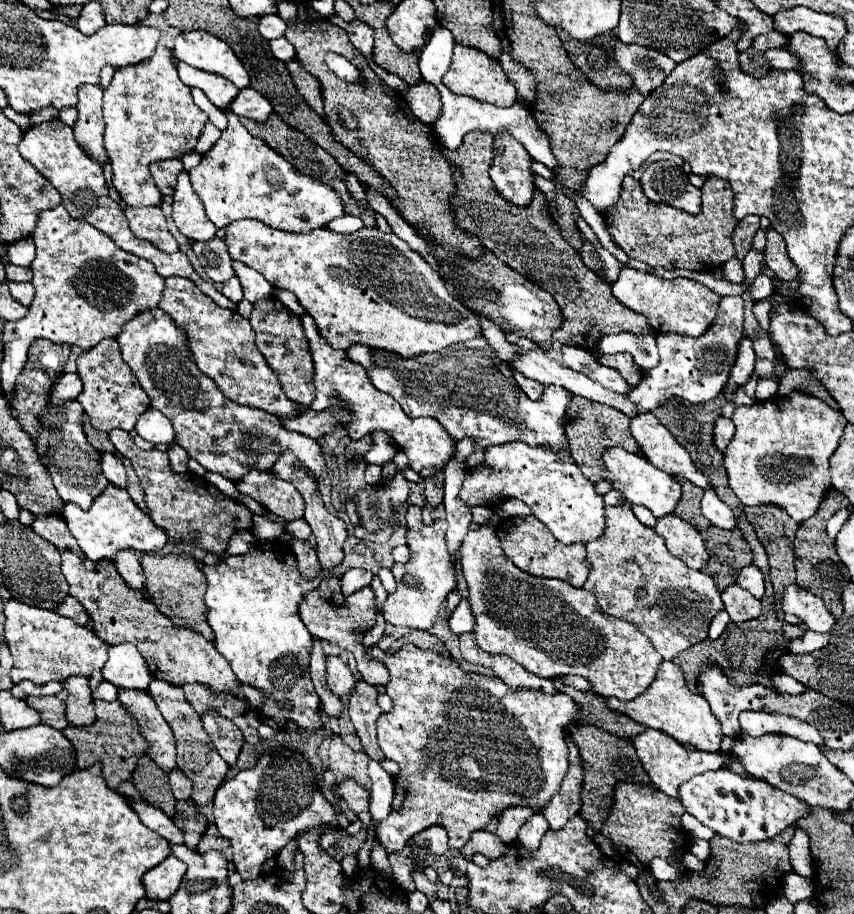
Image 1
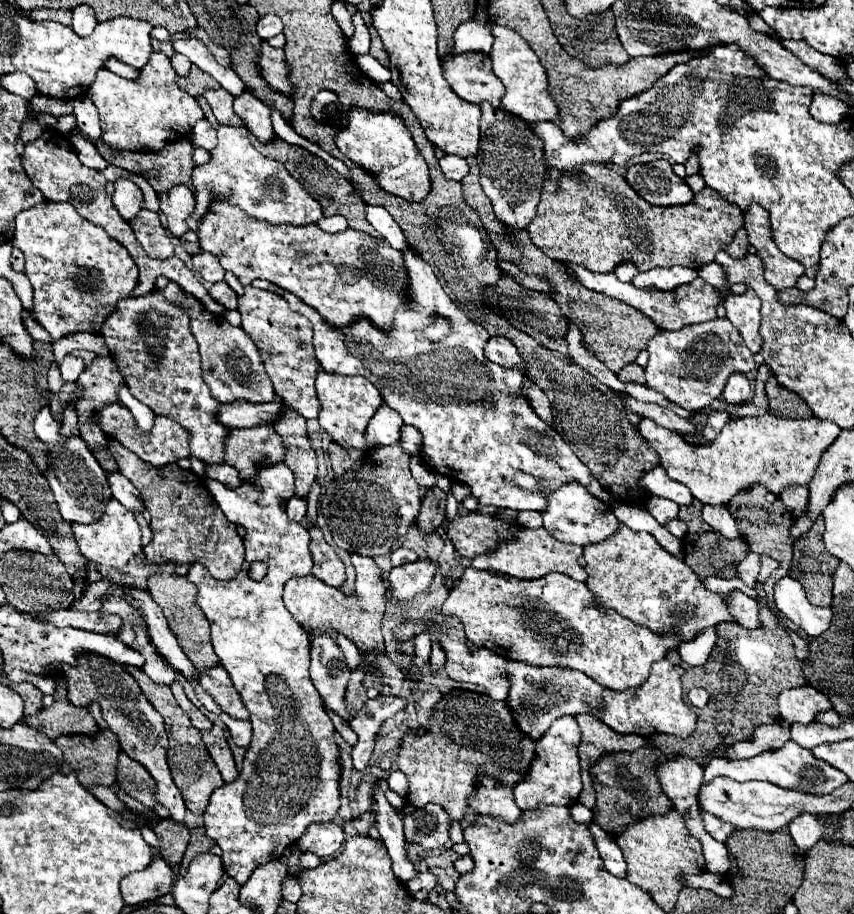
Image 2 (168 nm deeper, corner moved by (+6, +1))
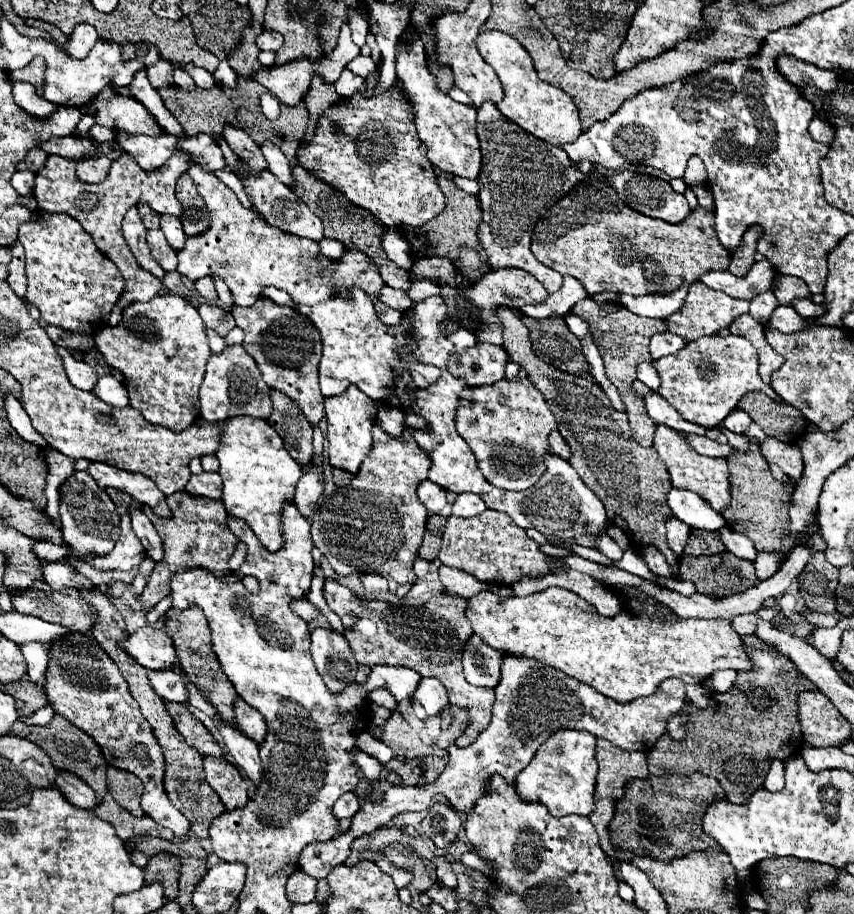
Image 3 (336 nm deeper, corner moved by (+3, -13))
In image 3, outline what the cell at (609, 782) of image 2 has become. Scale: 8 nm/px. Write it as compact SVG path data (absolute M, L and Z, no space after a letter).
M705 774L685 776L649 776L645 780L631 780L625 788L623 800L615 806L615 818L609 826L613 848L619 850L617 858L621 862L631 862L635 856L649 856L661 862L669 862L673 858L687 856L691 852L705 852L705 850L721 850L713 838L701 830L701 814L705 806L709 806L709 798L717 798L725 792L721 784Z

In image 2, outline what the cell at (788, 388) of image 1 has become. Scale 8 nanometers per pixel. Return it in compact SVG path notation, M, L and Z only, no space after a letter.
M774 376L766 380L766 394L770 400L770 412L776 416L786 416L786 418L810 418L810 406L796 394L790 392L790 388L782 388Z

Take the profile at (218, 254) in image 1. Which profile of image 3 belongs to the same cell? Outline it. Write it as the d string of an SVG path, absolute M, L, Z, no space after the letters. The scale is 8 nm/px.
M209 276L197 280L197 282L195 282L195 290L197 290L203 298L207 298L207 300L215 300L215 298L217 298L217 294L215 294L215 286L213 286L213 282L211 282Z

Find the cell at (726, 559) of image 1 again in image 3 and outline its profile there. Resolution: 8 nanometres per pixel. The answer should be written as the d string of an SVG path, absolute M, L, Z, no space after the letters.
M731 552L695 558L683 556L679 578L693 582L697 592L713 598L725 598L735 592L745 592L759 582L753 562L737 558Z

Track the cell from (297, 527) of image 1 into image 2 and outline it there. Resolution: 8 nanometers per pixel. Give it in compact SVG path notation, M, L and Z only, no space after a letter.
M292 496L292 498L288 500L286 514L288 514L288 518L290 518L290 520L294 520L294 522L300 522L300 524L302 524L302 522L304 522L304 518L306 518L306 500Z

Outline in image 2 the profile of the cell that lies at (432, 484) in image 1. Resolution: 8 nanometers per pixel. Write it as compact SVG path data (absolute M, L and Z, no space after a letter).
M434 486L426 490L426 496L422 498L422 508L418 514L416 524L420 526L420 530L424 534L440 528L440 524L444 522L444 510L446 510L446 496L444 492Z

